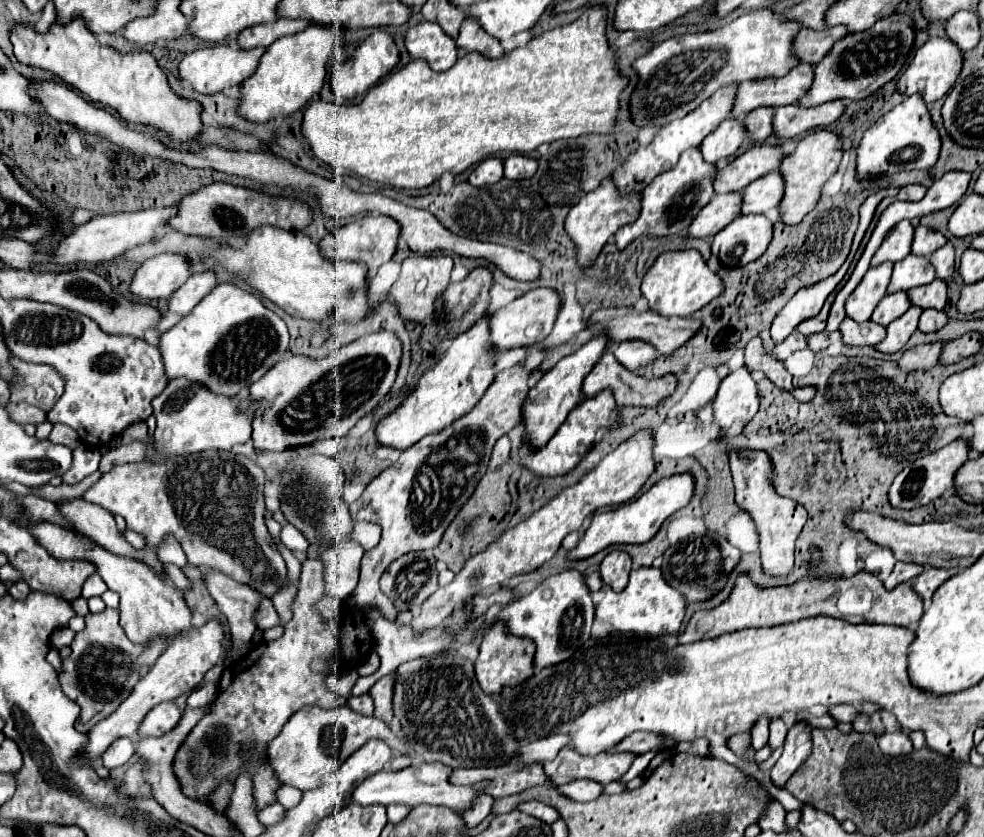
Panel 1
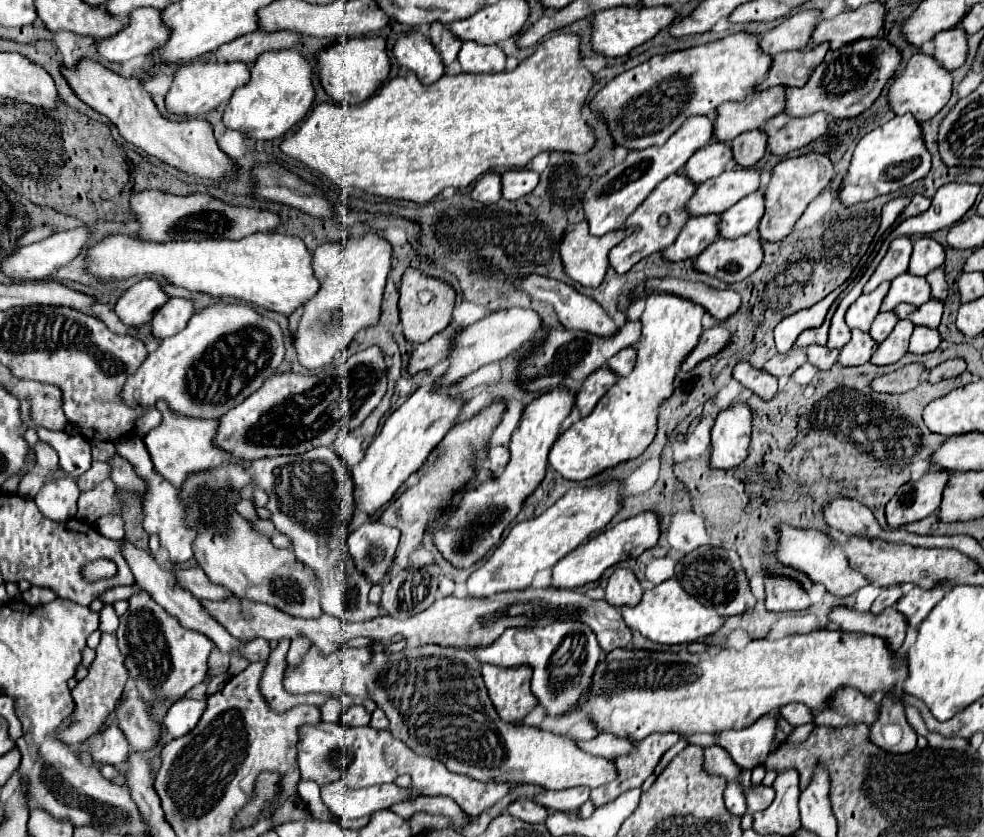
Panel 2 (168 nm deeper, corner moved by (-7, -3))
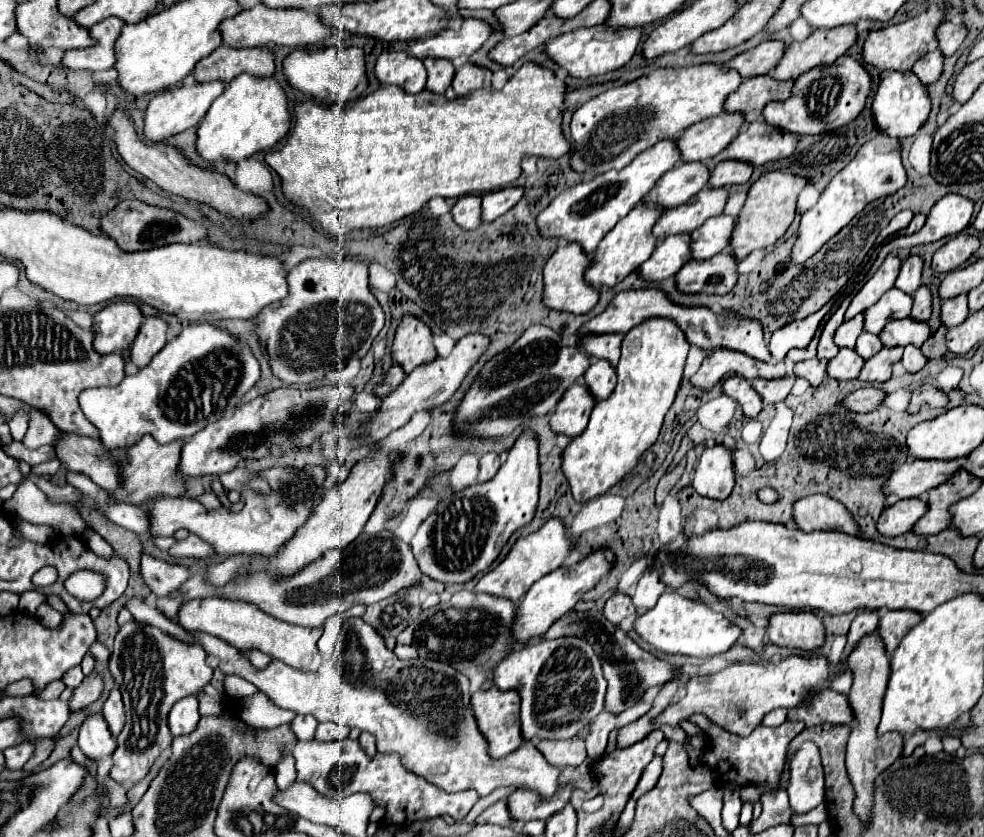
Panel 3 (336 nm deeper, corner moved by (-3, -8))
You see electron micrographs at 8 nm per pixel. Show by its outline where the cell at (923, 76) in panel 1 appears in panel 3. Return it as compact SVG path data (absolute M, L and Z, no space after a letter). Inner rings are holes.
M891 71L881 79L871 111L875 125L883 133L889 133L893 137L909 137L915 135L927 121L931 113L931 97L927 93L927 87L917 79L917 75L913 75L913 71Z

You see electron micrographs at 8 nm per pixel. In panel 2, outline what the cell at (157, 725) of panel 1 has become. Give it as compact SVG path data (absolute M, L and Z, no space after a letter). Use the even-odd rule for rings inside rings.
M179 698L165 714L165 726L169 738L179 738L193 730L205 710L205 700L193 700L193 698Z

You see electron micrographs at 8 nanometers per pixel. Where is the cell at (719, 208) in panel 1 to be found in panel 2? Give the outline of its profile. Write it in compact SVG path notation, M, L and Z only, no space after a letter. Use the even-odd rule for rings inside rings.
M715 214L689 218L681 234L677 236L677 240L665 252L661 252L663 260L679 262L679 260L699 256L709 244L717 240L717 222L719 222L719 216Z

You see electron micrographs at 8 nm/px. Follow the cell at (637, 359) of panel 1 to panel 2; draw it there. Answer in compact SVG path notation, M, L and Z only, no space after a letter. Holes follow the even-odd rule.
M625 348L619 354L615 354L613 358L609 358L607 368L613 370L613 374L617 376L627 376L631 372L635 364L635 348Z

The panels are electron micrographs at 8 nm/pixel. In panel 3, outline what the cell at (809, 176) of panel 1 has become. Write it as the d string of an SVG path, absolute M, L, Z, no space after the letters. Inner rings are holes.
M771 171L771 173L765 173L761 179L757 179L749 189L749 197L739 213L737 227L733 231L733 239L731 239L733 255L737 255L737 259L743 259L755 249L765 249L773 245L795 219L797 197L801 189L807 185L809 185L809 179L801 175L789 175L783 171Z

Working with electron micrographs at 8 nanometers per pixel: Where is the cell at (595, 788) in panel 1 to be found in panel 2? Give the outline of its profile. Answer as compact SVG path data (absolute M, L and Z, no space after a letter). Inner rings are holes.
M577 786L573 790L561 790L561 792L539 792L533 796L533 802L541 804L543 808L551 808L551 810L559 810L559 812L575 812L577 806L581 806L583 802L589 800L589 788Z

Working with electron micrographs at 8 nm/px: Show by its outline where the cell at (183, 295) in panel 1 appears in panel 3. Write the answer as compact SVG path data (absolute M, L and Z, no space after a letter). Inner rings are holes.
M147 317L141 325L139 335L131 347L131 359L137 367L145 367L155 353L159 353L167 343L167 323L161 317Z

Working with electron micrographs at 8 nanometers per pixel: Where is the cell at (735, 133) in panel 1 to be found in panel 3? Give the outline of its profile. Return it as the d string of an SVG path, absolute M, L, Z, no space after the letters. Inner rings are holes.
M701 161L681 163L669 169L657 181L657 187L653 187L653 191L645 197L645 201L663 205L665 209L683 205L709 183L709 177L711 177L711 169Z

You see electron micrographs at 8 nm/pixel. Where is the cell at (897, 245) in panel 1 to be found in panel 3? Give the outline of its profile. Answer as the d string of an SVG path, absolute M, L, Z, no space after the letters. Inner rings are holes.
M887 255L887 259L883 261L883 265L877 269L877 273L863 285L863 289L855 295L855 299L851 301L845 319L855 317L857 313L865 311L867 307L871 307L873 303L877 303L877 299L895 285L895 279L899 275L899 267L901 267L901 259L897 255Z

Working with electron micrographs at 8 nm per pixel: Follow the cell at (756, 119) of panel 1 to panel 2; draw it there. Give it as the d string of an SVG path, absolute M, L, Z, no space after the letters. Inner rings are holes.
M753 130L753 132L745 132L741 136L737 136L731 142L731 152L733 152L733 160L741 166L741 168L751 168L755 166L767 148L767 136L761 130Z

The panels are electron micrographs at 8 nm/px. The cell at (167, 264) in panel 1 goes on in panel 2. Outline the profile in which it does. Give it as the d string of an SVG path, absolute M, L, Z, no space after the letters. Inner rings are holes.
M143 278L123 292L115 304L115 314L125 326L141 328L165 302L167 294L159 288L159 284L153 278Z

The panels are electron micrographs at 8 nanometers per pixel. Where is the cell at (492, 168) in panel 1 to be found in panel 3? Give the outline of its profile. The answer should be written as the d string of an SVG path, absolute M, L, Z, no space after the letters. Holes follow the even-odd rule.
M465 195L465 197L461 197L453 205L451 215L465 229L479 227L481 225L481 197L479 195Z

